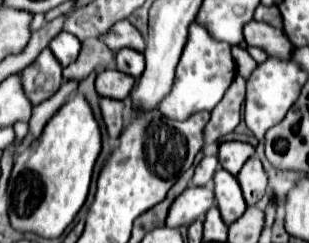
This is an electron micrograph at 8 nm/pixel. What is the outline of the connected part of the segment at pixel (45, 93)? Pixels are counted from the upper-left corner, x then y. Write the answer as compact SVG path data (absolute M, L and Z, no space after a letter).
M45 49L35 65L23 69L23 89L27 89L27 97L33 105L39 105L41 101L55 95L55 91L61 85L61 65L55 59L55 55Z

